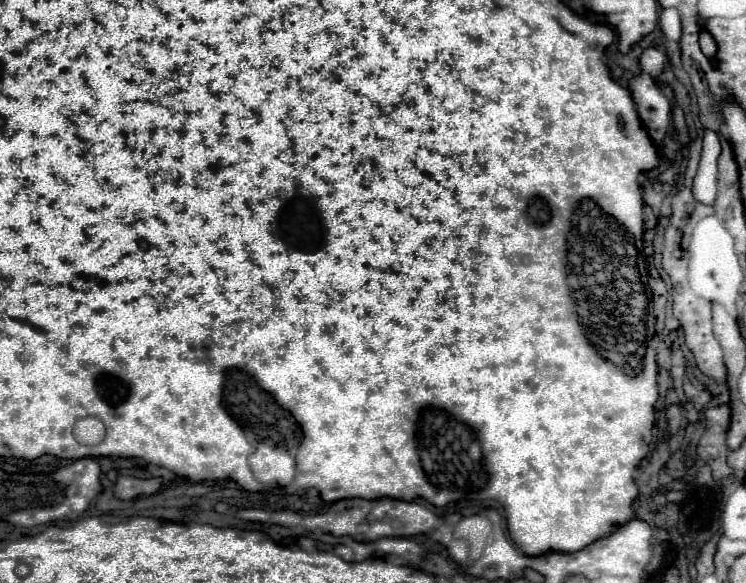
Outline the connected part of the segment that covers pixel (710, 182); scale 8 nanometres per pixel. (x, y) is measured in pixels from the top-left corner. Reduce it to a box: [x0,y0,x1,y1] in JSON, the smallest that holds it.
[694,142,722,204]

